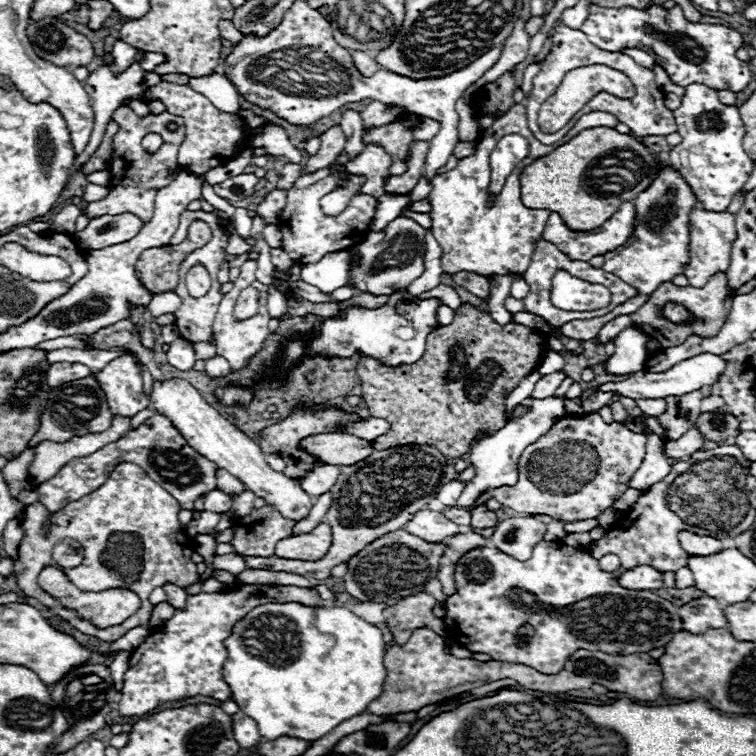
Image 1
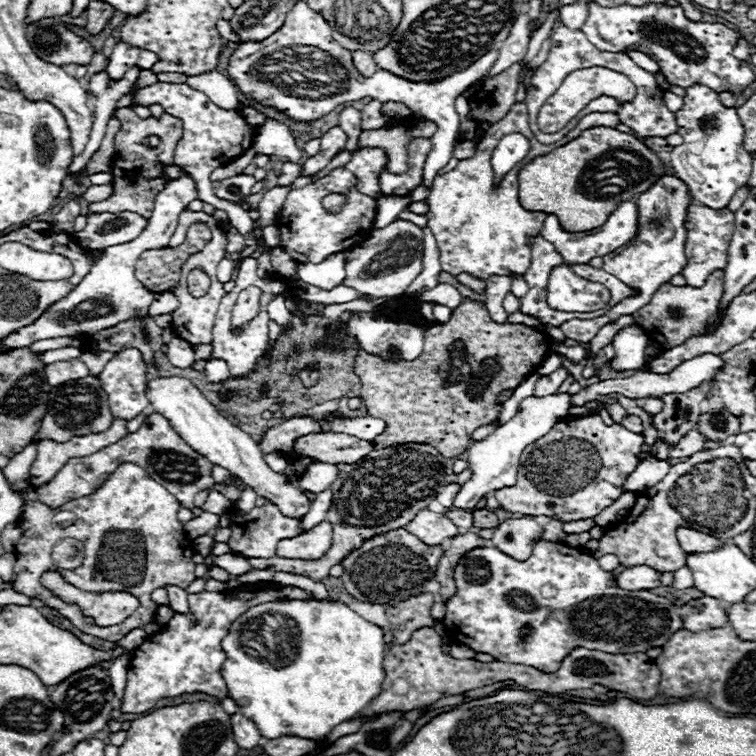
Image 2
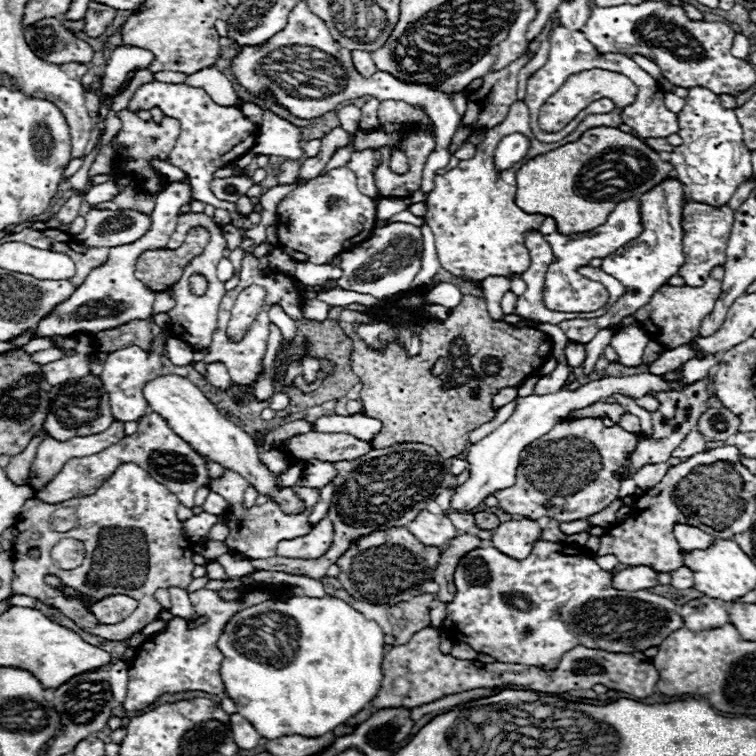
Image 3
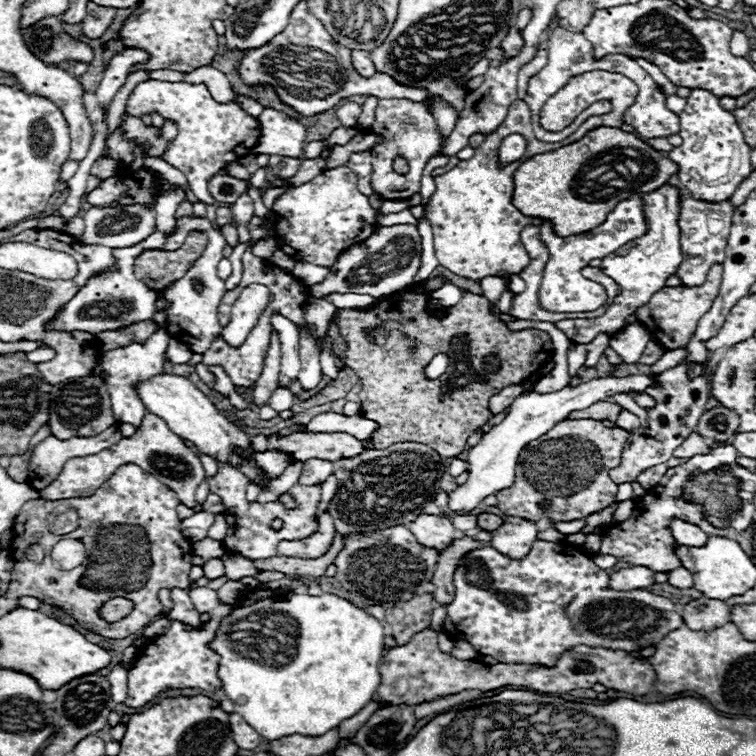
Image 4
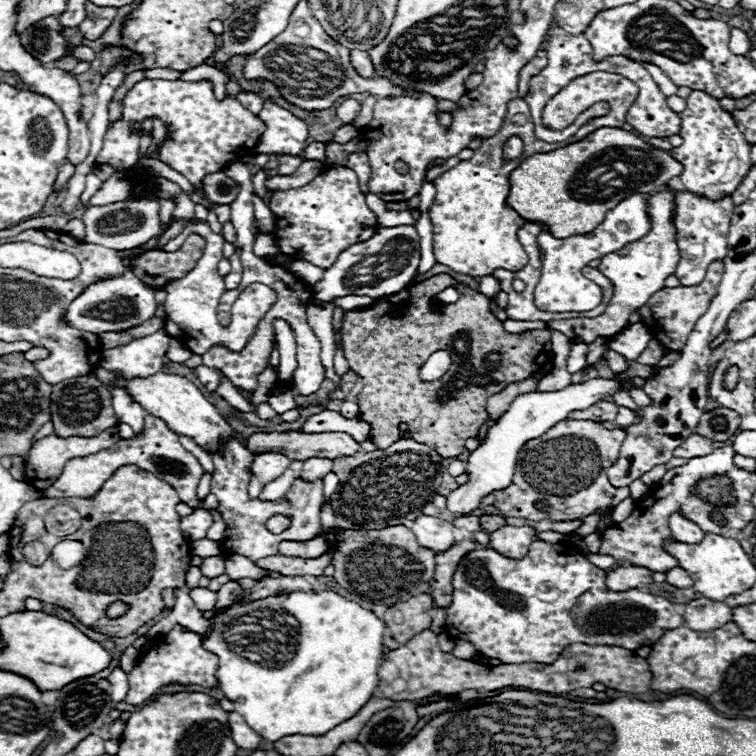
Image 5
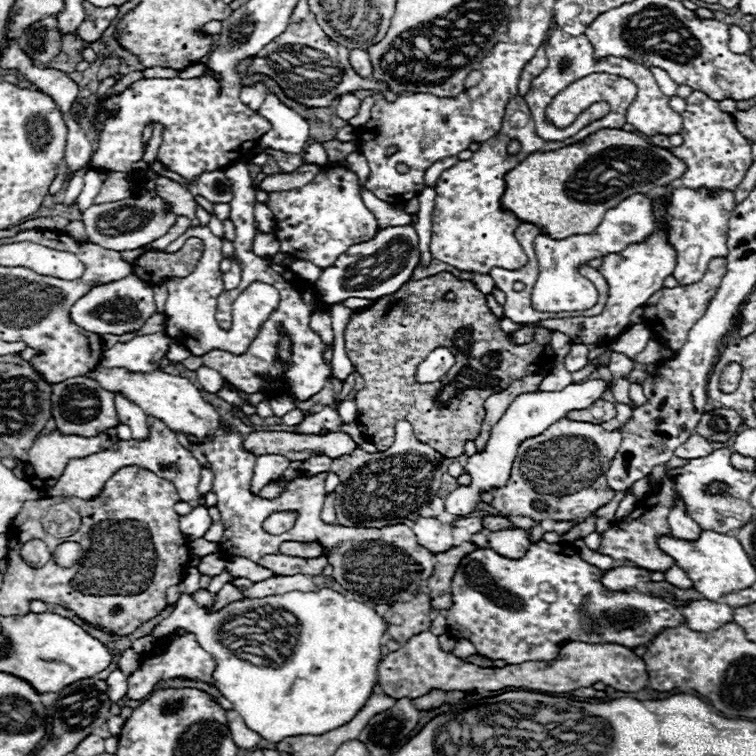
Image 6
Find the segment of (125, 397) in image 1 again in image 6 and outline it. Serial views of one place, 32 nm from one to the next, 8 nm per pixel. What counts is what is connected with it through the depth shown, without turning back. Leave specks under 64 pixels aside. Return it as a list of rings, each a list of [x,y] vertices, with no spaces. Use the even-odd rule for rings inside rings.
[[[156,332],[148,336],[134,336],[128,342],[118,342],[114,348],[104,350],[100,364],[106,368],[128,368],[132,372],[154,372],[162,368],[164,356],[168,352],[168,344],[170,344],[170,338],[164,332]],[[116,396],[116,412],[120,416],[120,422],[130,426],[134,440],[146,440],[150,436],[150,428],[142,408],[136,408],[136,404],[128,404],[124,396]]]

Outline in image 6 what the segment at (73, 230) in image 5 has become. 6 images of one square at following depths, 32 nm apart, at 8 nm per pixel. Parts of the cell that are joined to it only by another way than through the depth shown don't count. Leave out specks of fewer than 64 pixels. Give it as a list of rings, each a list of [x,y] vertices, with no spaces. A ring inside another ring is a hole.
[[[71,221],[64,232],[79,242],[87,242],[86,231],[82,221]]]

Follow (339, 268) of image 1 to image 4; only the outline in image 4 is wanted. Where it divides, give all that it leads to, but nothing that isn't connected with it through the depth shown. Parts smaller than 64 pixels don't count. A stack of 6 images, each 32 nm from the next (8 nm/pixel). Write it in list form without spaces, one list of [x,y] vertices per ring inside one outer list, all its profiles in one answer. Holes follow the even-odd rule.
[[[300,260],[294,264],[292,274],[298,276],[300,280],[304,280],[304,284],[316,284],[316,282],[324,280],[324,276],[328,274],[328,268],[320,268],[320,266],[314,266],[314,264]]]

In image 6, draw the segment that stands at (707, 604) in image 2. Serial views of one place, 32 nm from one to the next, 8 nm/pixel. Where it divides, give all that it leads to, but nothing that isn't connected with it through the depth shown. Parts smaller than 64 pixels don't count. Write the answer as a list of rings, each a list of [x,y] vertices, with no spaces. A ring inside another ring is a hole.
[[[692,600],[692,604],[682,608],[686,616],[686,626],[700,632],[714,632],[720,626],[734,620],[734,610],[728,604],[712,602],[712,600]]]

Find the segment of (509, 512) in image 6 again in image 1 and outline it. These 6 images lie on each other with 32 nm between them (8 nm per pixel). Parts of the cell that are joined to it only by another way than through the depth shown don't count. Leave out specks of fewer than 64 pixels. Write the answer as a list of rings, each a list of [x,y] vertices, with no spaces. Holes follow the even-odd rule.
[[[592,412],[586,416],[566,416],[566,418],[560,418],[550,428],[548,434],[544,434],[540,440],[536,440],[522,452],[518,460],[518,482],[514,486],[496,488],[492,490],[492,494],[504,508],[510,508],[520,514],[546,514],[562,522],[588,520],[602,514],[626,492],[626,484],[630,476],[642,464],[644,454],[646,454],[646,436],[642,432],[632,432],[624,424],[618,424],[618,422],[606,424],[598,412]],[[558,442],[566,444],[566,448],[562,448],[566,456],[544,454],[548,448],[554,448]]]

